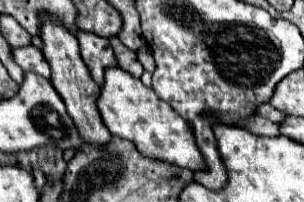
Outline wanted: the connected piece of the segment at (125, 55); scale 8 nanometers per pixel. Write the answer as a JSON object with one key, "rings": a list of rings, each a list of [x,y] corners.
{"rings":[[[112,36],[112,38],[108,38],[108,40],[110,40],[112,48],[114,48],[114,54],[116,54],[118,66],[120,66],[122,70],[126,70],[126,72],[134,74],[136,78],[140,78],[140,76],[142,76],[142,72],[144,72],[144,68],[142,68],[142,64],[138,62],[136,52],[128,50],[128,48],[120,42],[120,38],[118,38],[118,36]]]}

